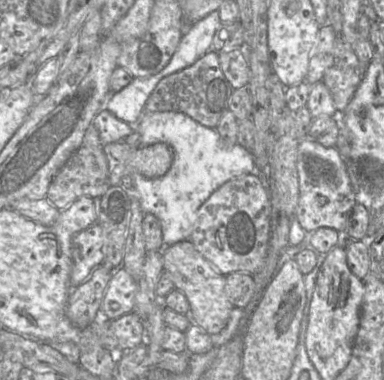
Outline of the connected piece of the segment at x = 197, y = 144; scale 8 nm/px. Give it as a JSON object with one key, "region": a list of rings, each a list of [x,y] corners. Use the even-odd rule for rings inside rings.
{"region":[[[144,112],[137,124],[129,125],[131,125],[131,130],[140,135],[142,146],[166,143],[174,152],[170,169],[165,175],[158,178],[147,178],[134,168],[121,162],[117,162],[110,170],[110,185],[112,186],[121,185],[121,179],[125,174],[132,176],[133,193],[138,196],[142,211],[144,214],[155,215],[161,223],[164,247],[190,238],[199,208],[215,190],[232,179],[256,172],[255,160],[251,152],[239,143],[229,144],[225,142],[215,128],[203,126],[183,113]]]}

